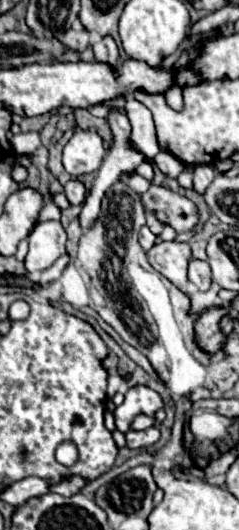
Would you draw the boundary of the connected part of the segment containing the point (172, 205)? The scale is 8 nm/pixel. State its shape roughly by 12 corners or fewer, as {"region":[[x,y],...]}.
{"region":[[152,185],[142,205],[176,233],[192,231],[194,203]]}

